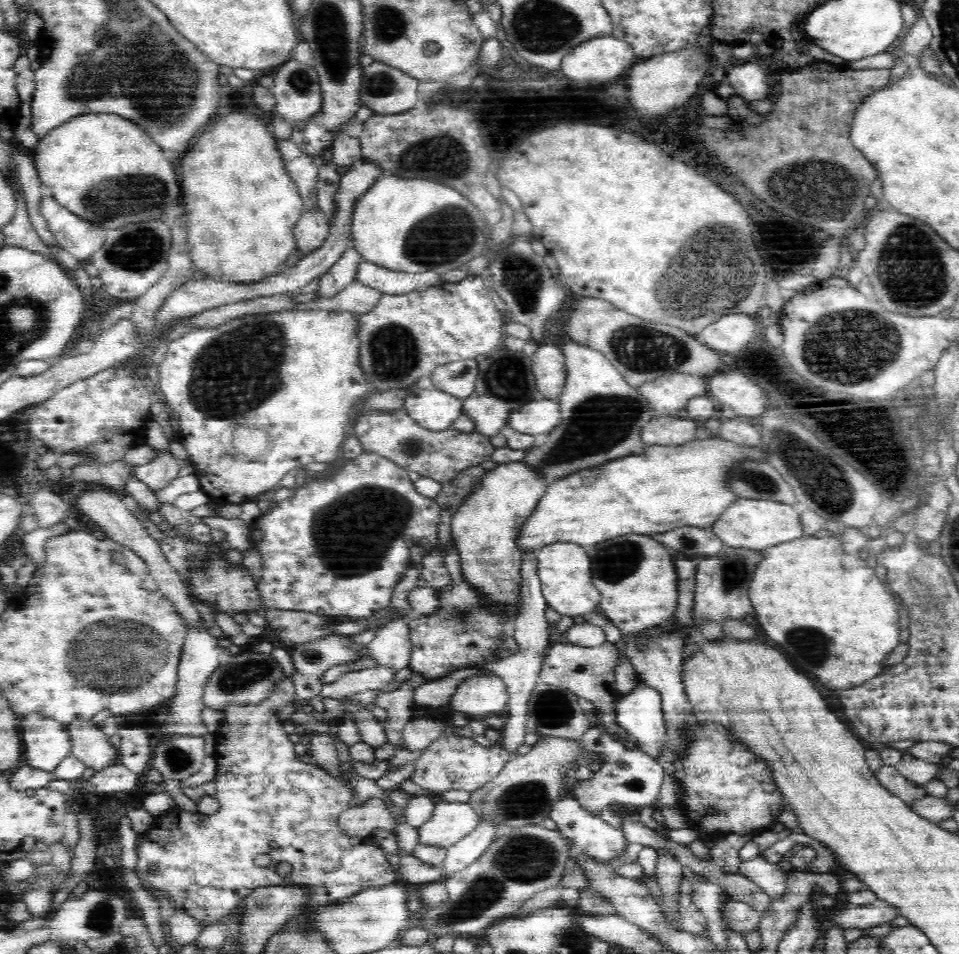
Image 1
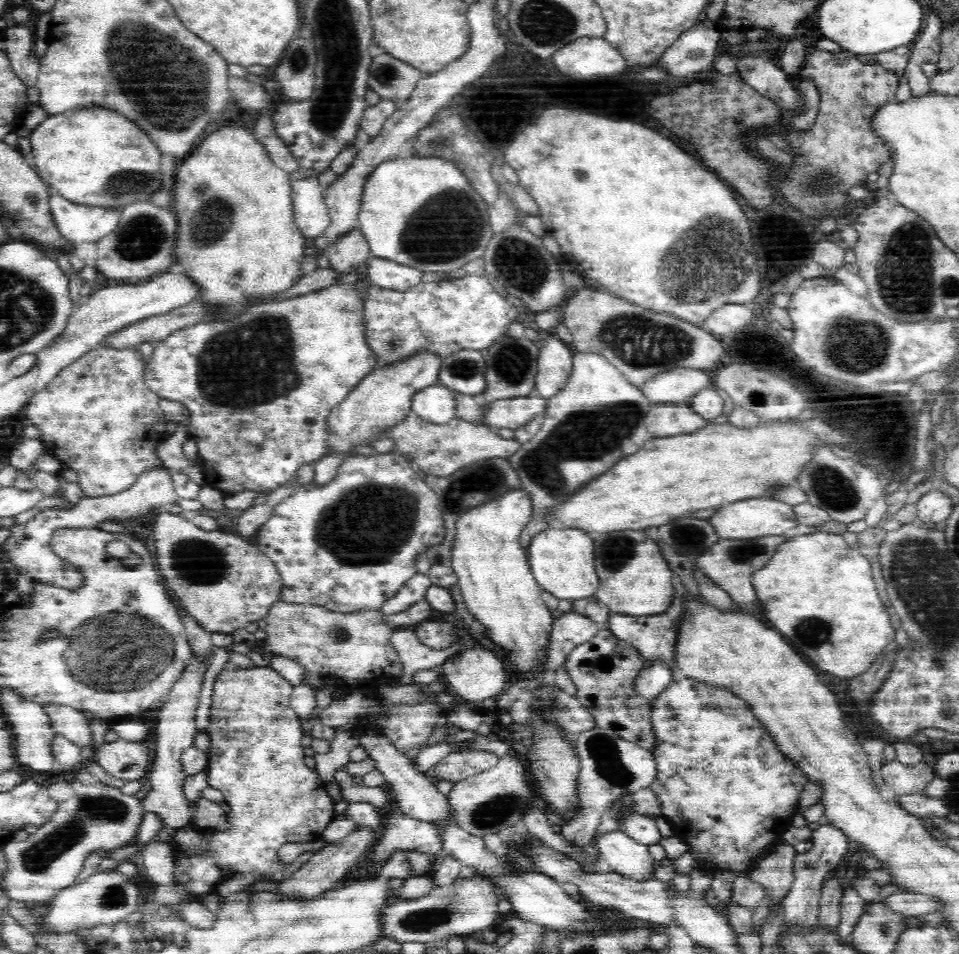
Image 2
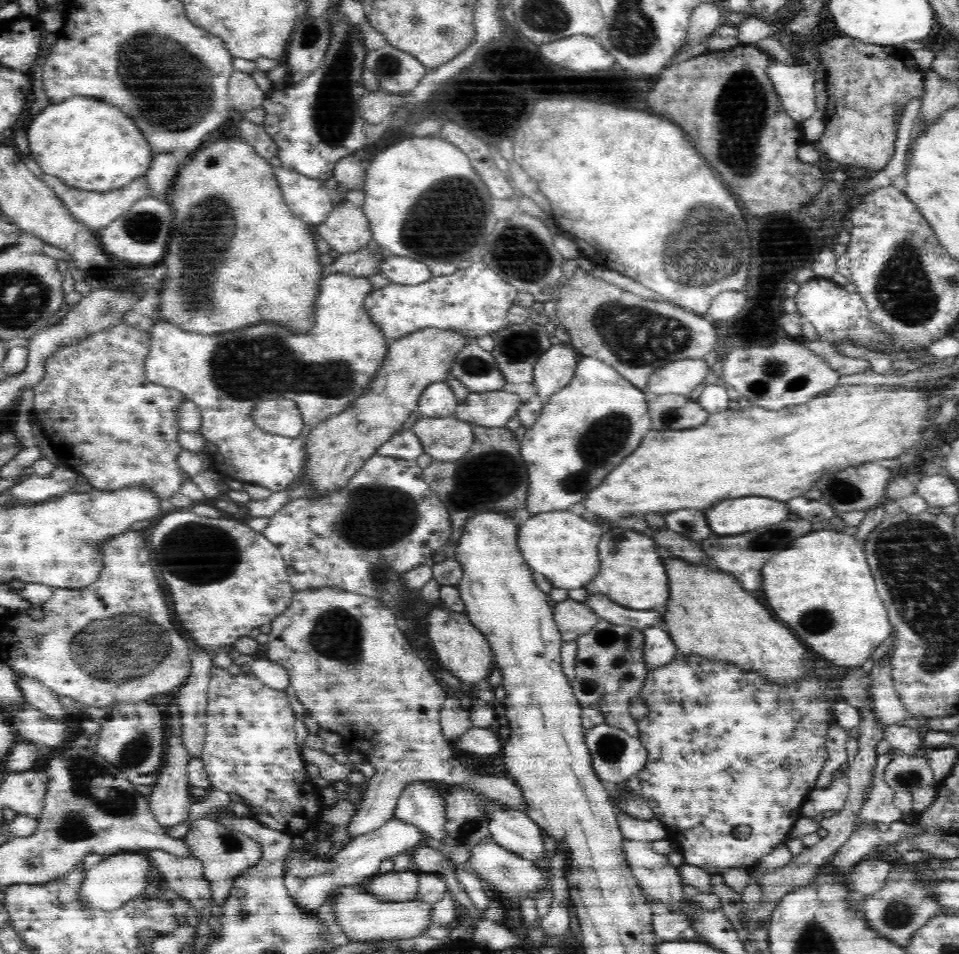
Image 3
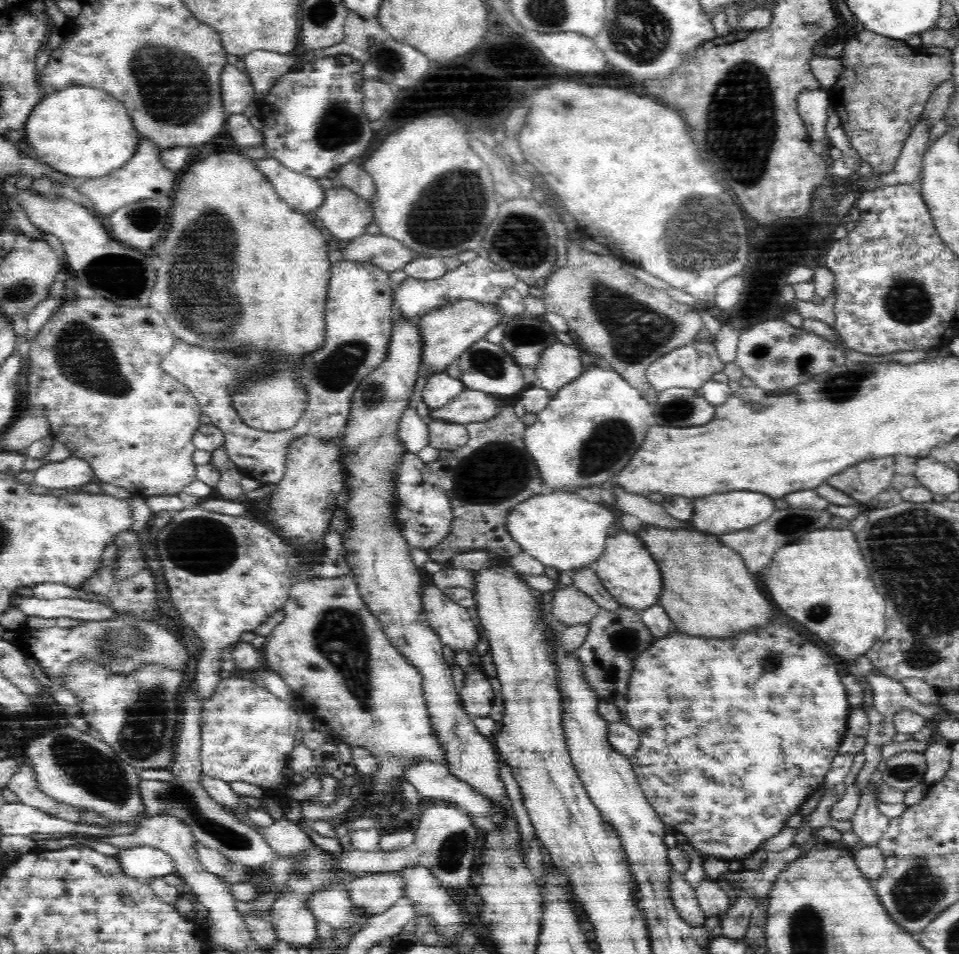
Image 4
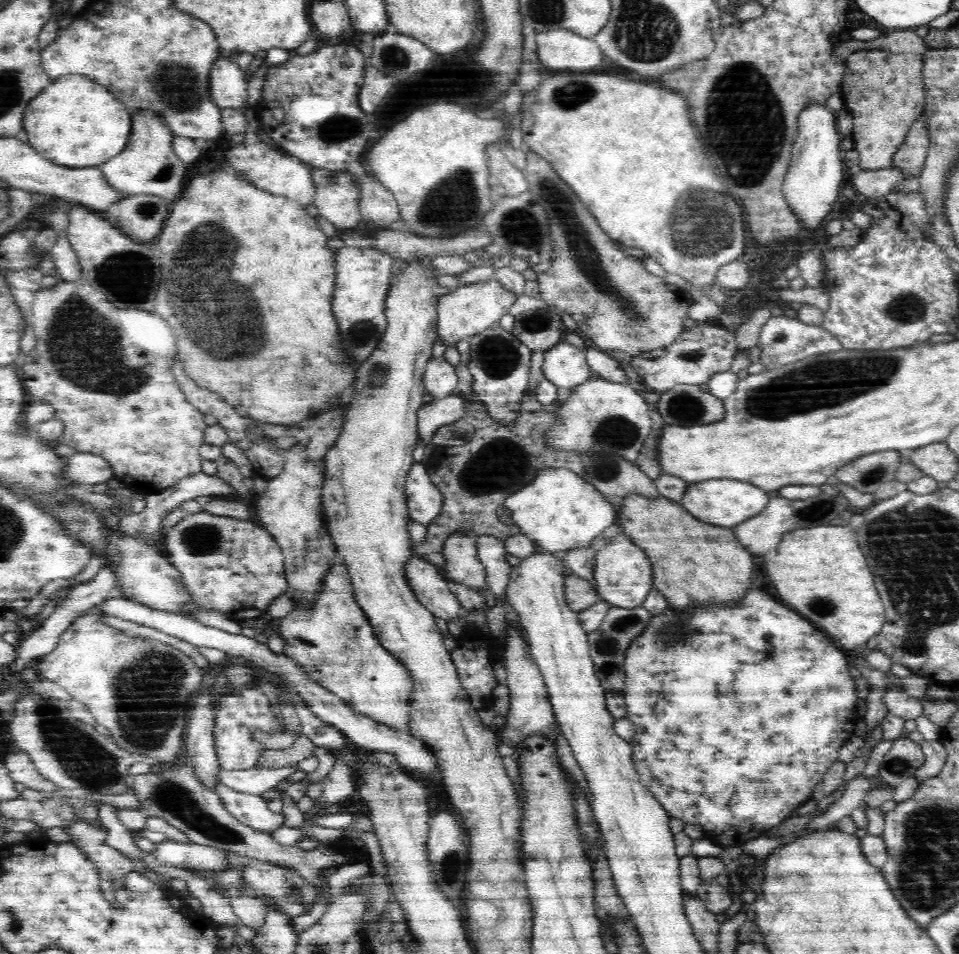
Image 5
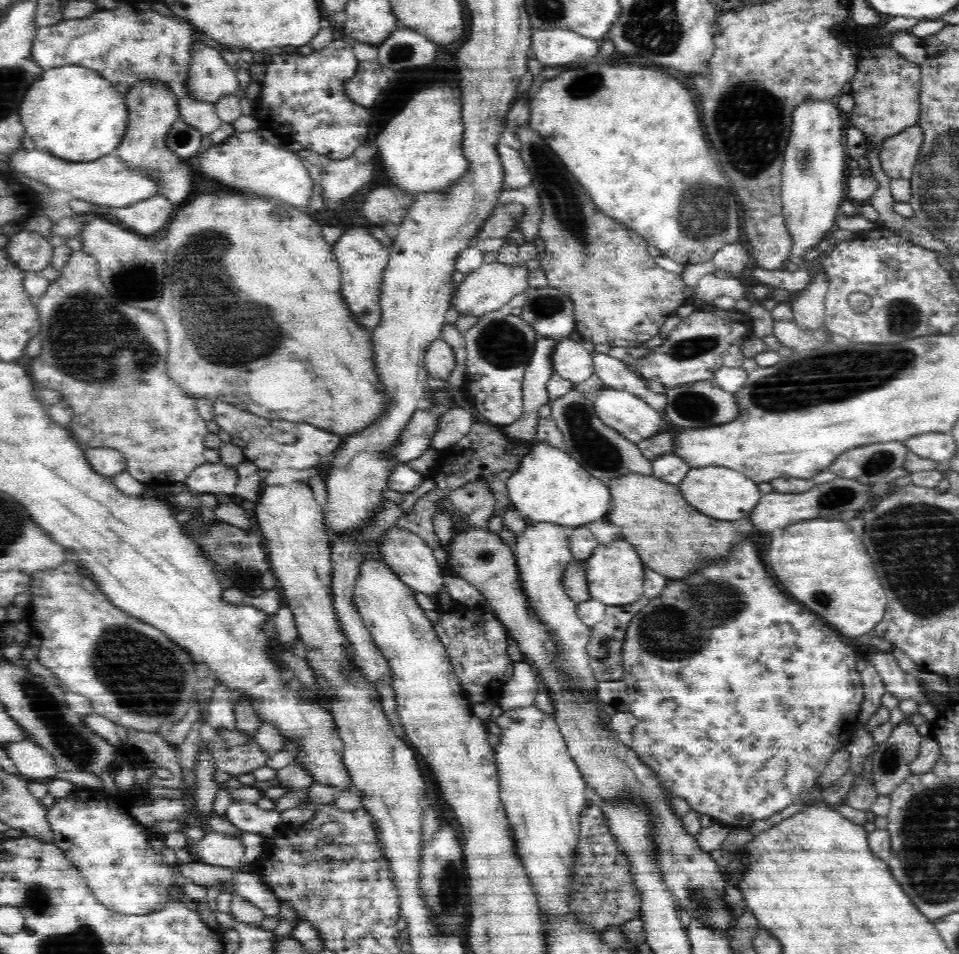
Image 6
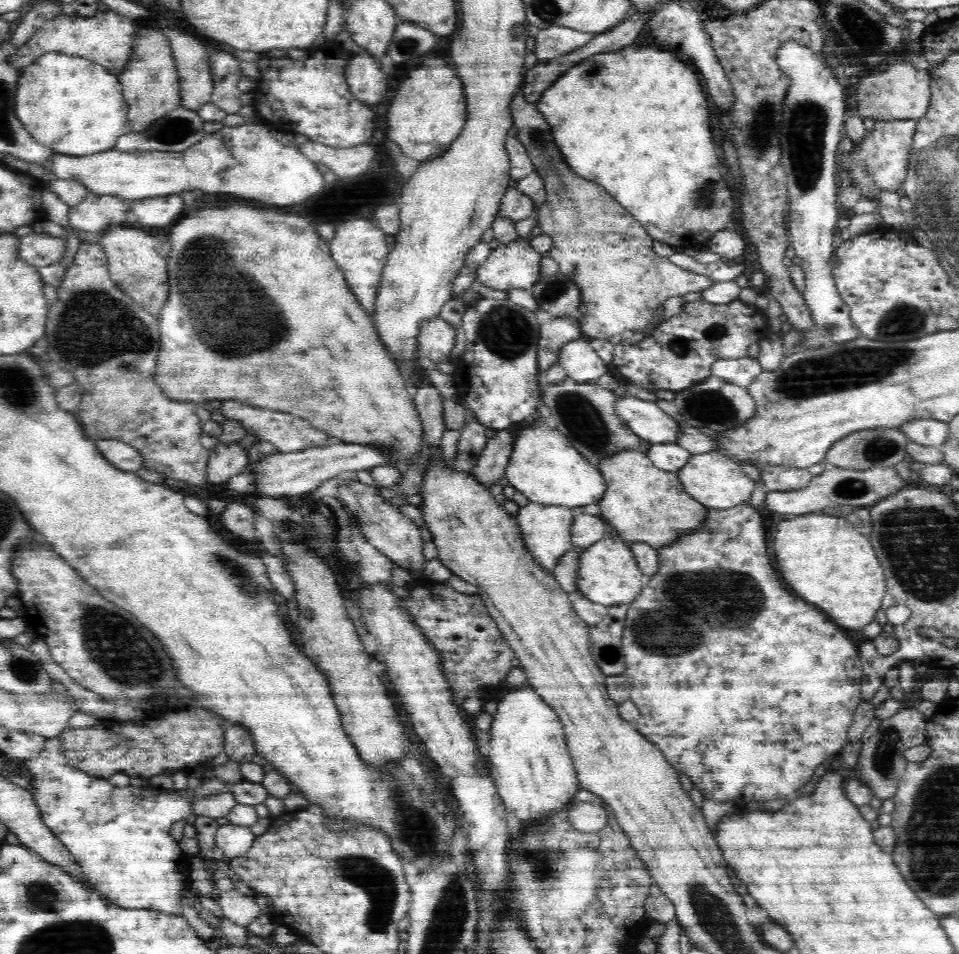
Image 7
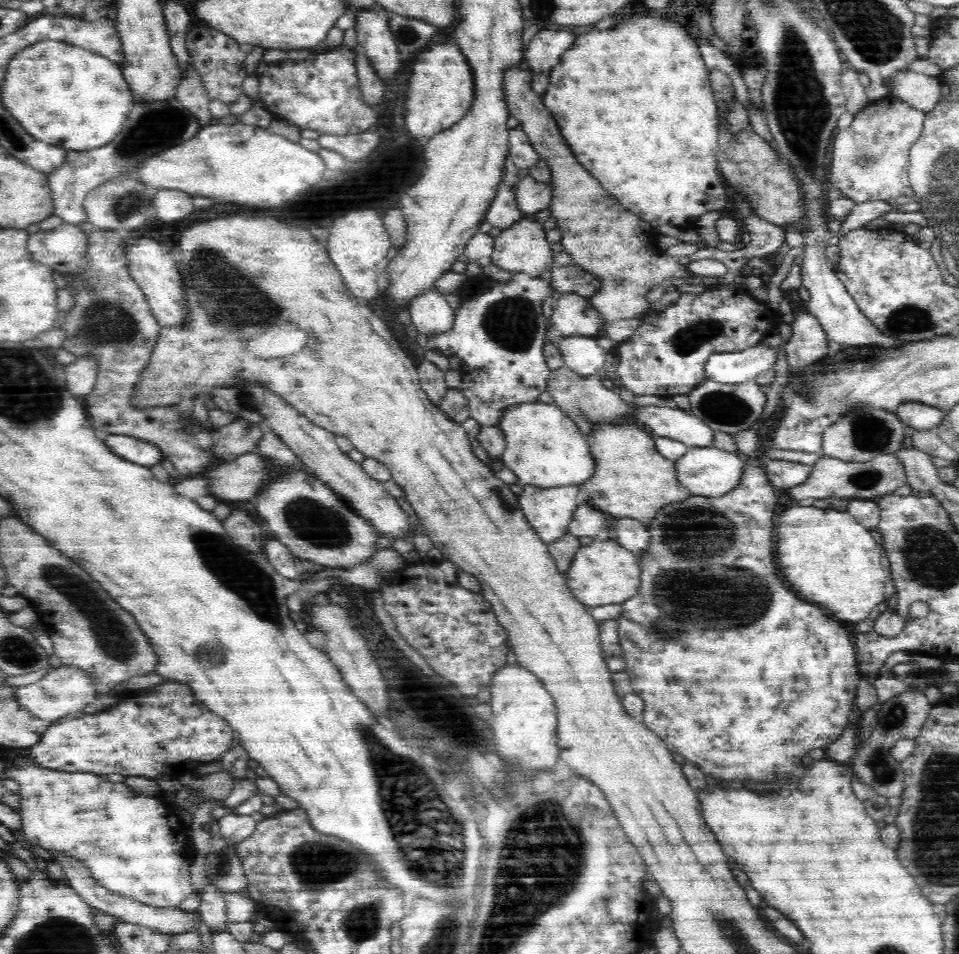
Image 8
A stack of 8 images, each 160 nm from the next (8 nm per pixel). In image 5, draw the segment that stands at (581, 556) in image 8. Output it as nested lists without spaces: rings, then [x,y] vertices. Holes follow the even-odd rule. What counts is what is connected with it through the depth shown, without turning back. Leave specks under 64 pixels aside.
[[[623,534],[606,540],[603,549],[596,553],[594,561],[594,587],[600,599],[611,607],[637,608],[643,606],[652,590],[652,566],[648,556]]]

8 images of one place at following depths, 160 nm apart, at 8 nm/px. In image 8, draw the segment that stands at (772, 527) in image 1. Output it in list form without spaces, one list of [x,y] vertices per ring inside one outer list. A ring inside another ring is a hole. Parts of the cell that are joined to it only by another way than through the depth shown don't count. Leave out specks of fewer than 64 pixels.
[[[691,447],[684,456],[675,460],[675,469],[679,483],[692,495],[724,496],[730,489],[736,488],[740,480],[744,462],[737,453],[727,452],[717,447]]]

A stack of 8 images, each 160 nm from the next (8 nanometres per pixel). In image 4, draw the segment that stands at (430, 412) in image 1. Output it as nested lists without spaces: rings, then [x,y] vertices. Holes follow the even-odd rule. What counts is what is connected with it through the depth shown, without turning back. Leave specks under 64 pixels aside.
[[[442,370],[427,378],[422,398],[430,410],[442,408],[450,404],[454,396],[458,396],[464,389],[460,377],[452,377],[450,373]]]

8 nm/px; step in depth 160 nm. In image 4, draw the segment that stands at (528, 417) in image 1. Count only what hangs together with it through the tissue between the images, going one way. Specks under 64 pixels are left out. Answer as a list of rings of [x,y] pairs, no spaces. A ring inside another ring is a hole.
[[[465,388],[458,396],[454,396],[450,404],[432,409],[428,419],[465,425],[472,421],[489,420],[500,407],[500,396]]]

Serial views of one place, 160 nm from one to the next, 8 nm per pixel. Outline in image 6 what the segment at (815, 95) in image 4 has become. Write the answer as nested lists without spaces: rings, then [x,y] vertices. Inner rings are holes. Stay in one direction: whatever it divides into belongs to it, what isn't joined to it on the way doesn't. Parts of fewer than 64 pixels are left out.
[[[801,102],[794,108],[781,170],[784,225],[792,235],[791,254],[803,256],[836,228],[840,202],[846,200],[847,154],[840,110],[832,102]]]

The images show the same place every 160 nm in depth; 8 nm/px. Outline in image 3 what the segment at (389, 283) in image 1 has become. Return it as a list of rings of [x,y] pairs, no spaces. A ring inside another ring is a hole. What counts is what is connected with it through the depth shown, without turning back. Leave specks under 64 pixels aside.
[[[388,255],[379,266],[378,274],[382,274],[394,284],[420,284],[432,277],[428,266],[419,260],[406,256]]]

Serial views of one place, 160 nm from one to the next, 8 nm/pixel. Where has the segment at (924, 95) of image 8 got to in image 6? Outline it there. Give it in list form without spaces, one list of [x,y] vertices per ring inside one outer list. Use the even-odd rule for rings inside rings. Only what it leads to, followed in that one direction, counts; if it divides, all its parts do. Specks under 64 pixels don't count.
[[[879,48],[871,52],[871,55],[865,51],[858,54],[857,72],[850,84],[854,99],[850,126],[862,130],[866,143],[879,150],[884,138],[919,122],[921,68],[904,59],[902,54],[892,48]]]

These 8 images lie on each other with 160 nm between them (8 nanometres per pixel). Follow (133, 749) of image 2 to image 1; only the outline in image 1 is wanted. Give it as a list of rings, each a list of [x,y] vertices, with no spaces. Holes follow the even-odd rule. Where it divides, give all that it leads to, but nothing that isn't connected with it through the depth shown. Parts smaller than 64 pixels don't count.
[[[114,761],[108,768],[95,772],[94,776],[89,779],[88,786],[92,786],[92,790],[99,796],[113,795],[114,792],[132,794],[137,787],[141,786],[138,780],[139,777],[121,762]]]

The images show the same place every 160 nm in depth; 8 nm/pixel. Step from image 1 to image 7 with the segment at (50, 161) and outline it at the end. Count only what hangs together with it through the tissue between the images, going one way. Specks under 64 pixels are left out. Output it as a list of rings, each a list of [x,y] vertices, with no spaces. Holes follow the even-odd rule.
[[[46,52],[22,68],[14,98],[15,115],[24,129],[38,143],[51,148],[58,154],[68,156],[90,156],[112,149],[116,142],[130,132],[126,105],[119,78],[112,76],[104,66],[95,64],[82,56],[68,56],[67,53]]]

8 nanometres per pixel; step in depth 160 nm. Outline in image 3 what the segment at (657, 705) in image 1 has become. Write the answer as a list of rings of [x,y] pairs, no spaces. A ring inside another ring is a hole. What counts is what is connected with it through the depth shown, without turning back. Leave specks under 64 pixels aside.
[[[656,624],[642,631],[645,636],[644,664],[648,670],[654,670],[658,665],[664,665],[677,651],[674,641],[666,628]]]

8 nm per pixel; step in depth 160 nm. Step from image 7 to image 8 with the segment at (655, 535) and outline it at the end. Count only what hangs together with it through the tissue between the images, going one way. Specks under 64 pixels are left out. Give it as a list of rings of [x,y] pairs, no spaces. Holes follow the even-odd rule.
[[[624,413],[609,423],[596,421],[593,424],[587,440],[595,468],[592,476],[583,485],[588,490],[589,502],[595,509],[607,514],[609,518],[633,518],[648,527],[649,522],[664,505],[668,505],[670,501],[684,501],[692,494],[679,483],[675,461],[663,456],[656,448],[655,437],[633,419],[632,413]]]

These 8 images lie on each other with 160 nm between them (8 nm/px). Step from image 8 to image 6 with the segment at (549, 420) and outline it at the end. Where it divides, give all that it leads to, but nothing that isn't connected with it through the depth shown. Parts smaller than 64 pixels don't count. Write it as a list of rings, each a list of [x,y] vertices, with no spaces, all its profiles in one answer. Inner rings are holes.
[[[546,441],[530,445],[507,482],[512,506],[526,519],[554,521],[570,529],[605,520],[611,492],[607,483],[594,478],[567,451]]]

